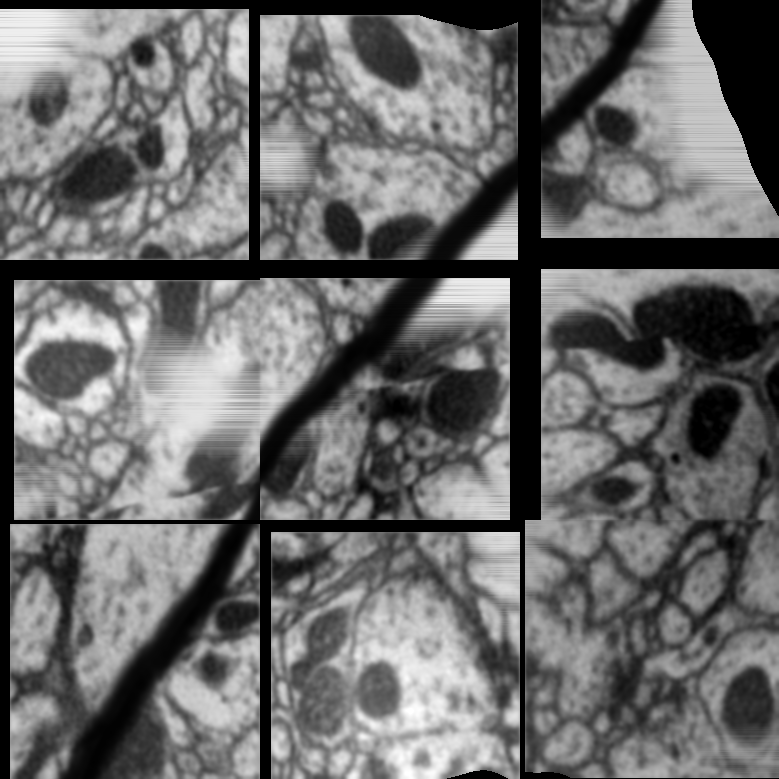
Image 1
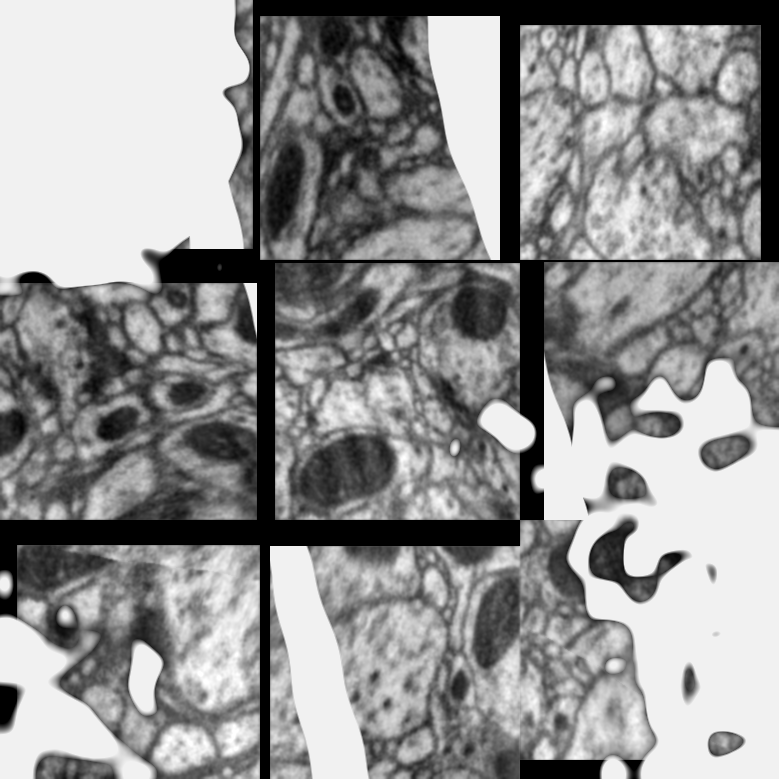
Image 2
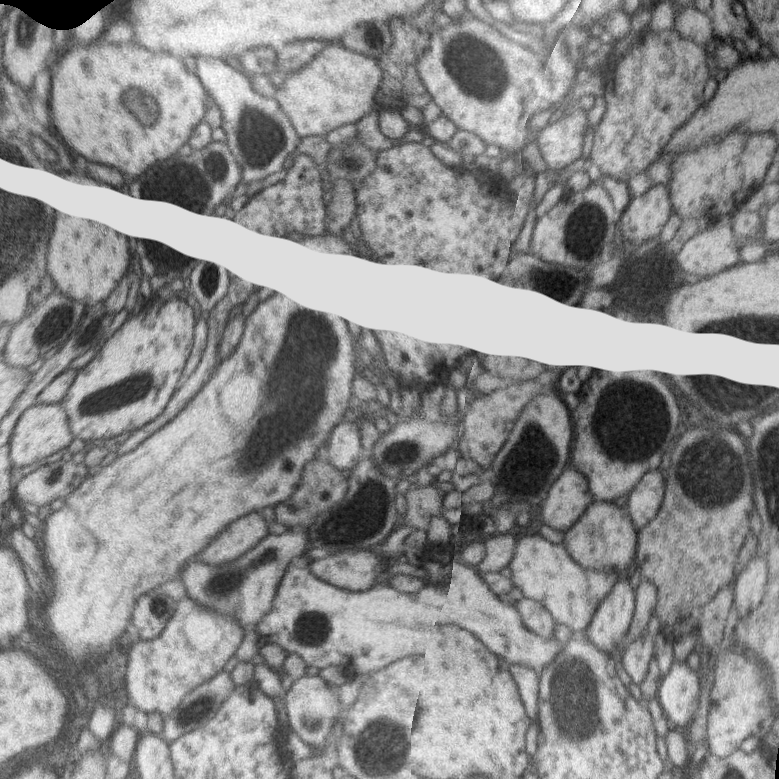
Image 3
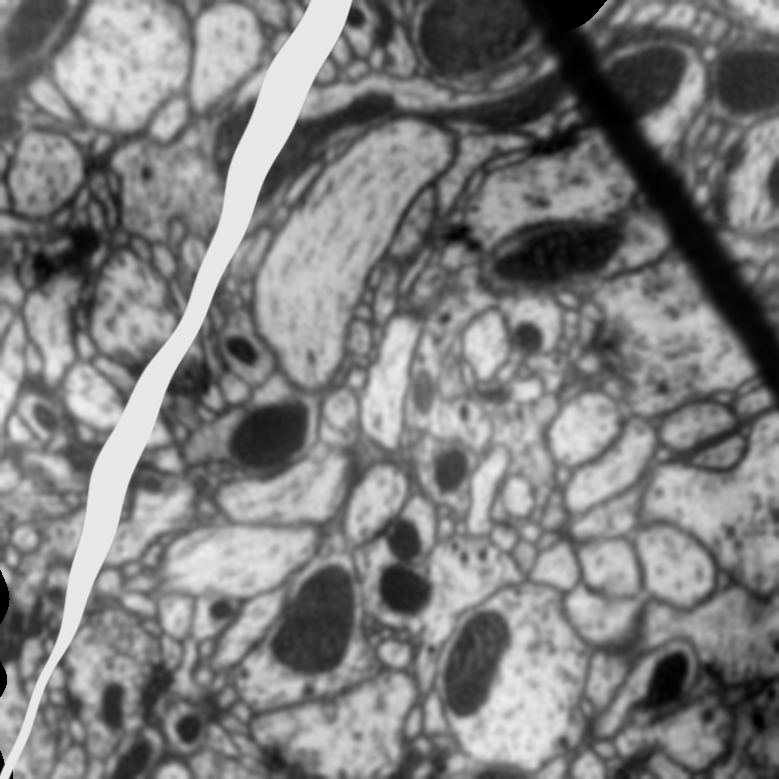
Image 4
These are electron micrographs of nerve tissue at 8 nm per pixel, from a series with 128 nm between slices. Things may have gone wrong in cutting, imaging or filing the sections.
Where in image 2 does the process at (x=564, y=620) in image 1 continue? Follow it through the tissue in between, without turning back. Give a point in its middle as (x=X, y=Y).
(x=643, y=223)

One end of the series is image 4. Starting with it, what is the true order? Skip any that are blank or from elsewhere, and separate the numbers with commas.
4, 2, 3, 1

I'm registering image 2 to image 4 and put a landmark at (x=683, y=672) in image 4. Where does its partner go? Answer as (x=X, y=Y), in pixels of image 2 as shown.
(x=627, y=176)

